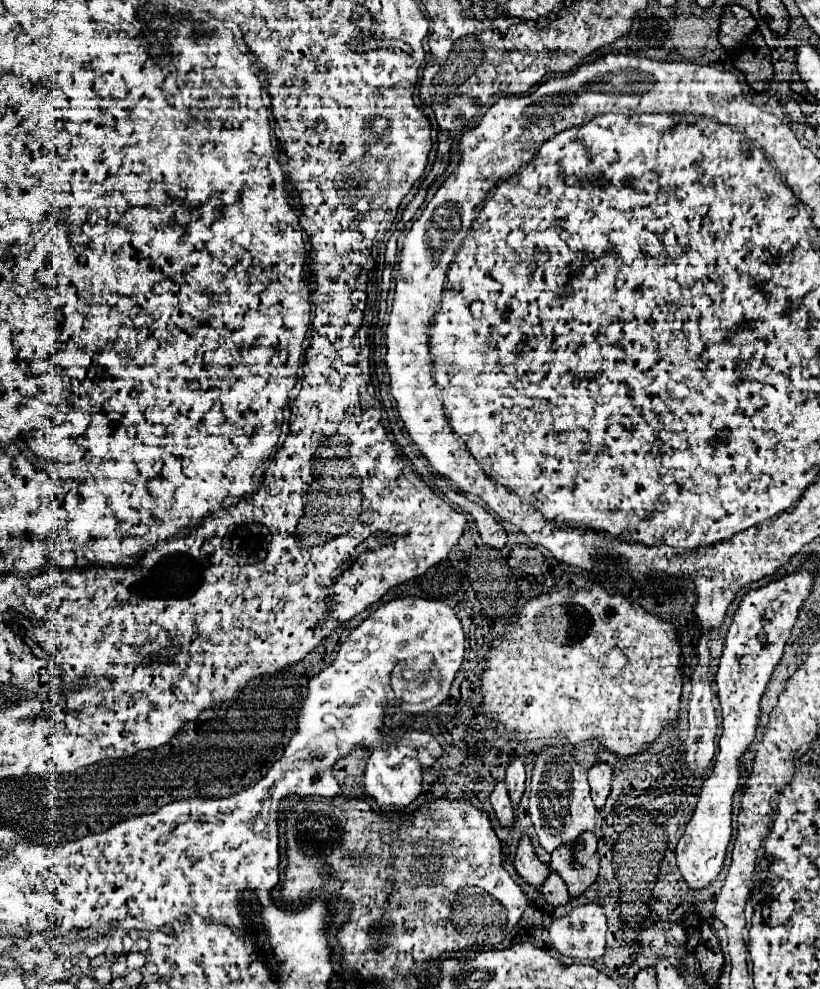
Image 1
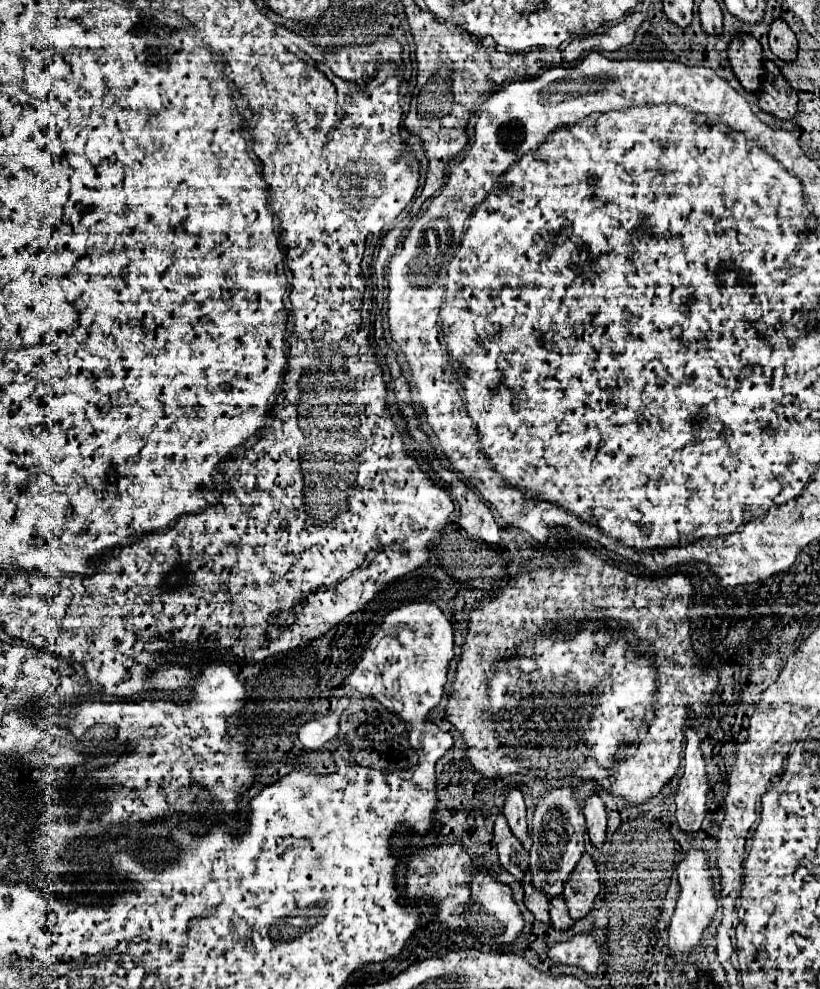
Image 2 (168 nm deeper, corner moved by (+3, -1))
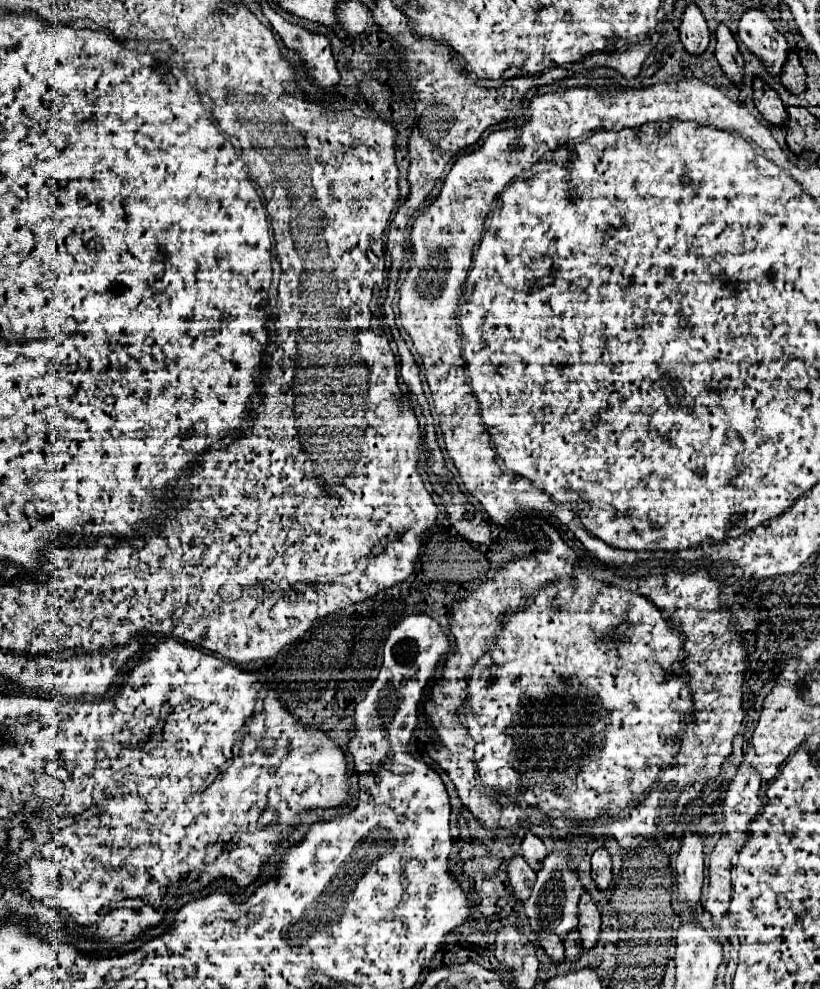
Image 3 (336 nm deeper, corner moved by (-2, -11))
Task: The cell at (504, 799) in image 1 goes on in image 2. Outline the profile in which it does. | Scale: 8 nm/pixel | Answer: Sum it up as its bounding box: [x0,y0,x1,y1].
[494,812,528,880]

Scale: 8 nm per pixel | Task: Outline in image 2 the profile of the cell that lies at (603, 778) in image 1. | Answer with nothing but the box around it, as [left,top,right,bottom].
[584,792,606,846]

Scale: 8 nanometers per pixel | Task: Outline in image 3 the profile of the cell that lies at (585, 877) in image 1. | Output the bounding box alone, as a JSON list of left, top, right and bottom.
[579,892,601,950]

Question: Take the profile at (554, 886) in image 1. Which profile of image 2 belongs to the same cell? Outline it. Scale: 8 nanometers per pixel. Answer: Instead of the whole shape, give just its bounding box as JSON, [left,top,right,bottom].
[550,896,572,930]

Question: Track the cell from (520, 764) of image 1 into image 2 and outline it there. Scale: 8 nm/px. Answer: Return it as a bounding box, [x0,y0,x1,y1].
[504,786,532,850]

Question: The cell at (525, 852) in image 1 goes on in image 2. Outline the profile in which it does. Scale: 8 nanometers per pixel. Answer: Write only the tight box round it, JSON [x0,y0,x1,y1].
[522,870,548,922]

